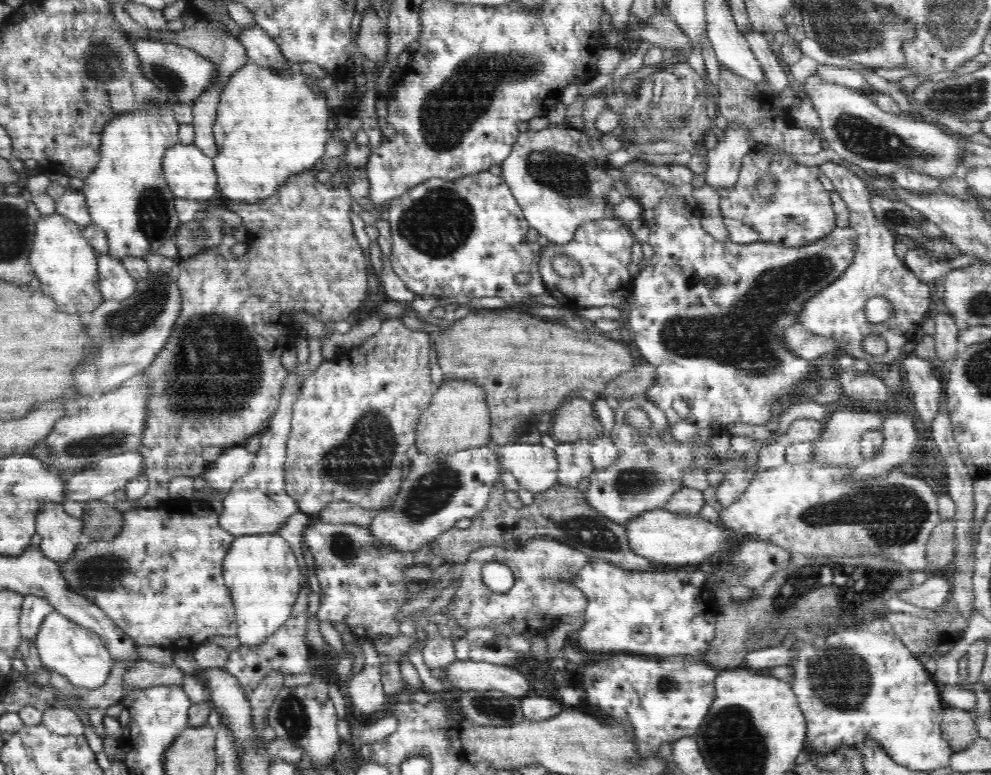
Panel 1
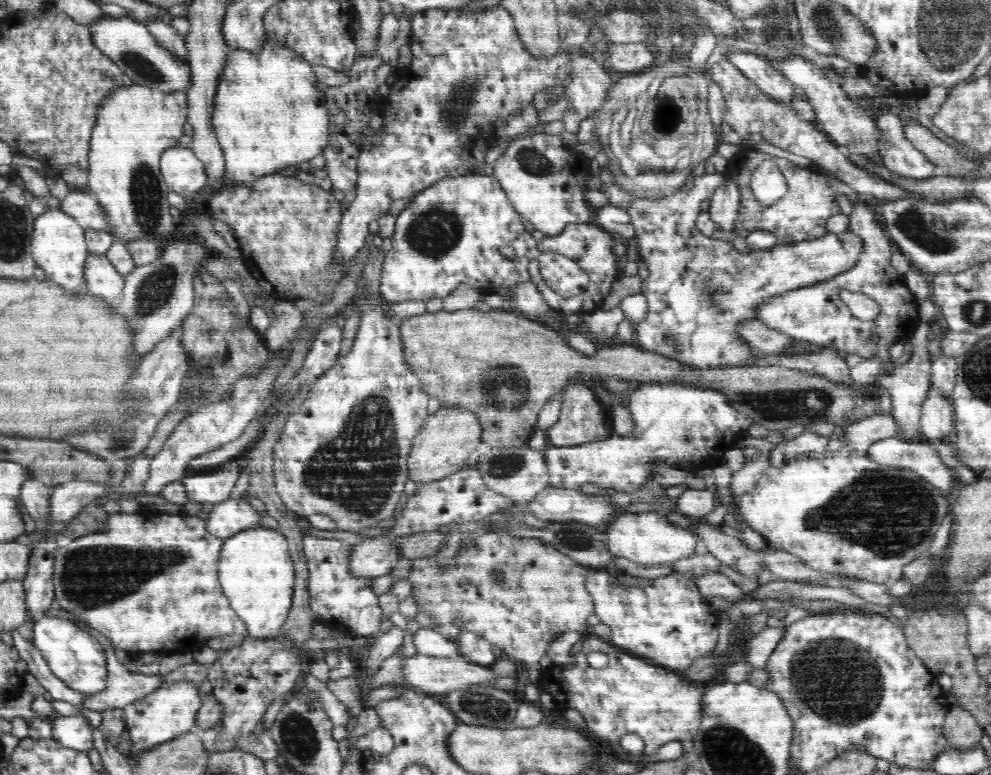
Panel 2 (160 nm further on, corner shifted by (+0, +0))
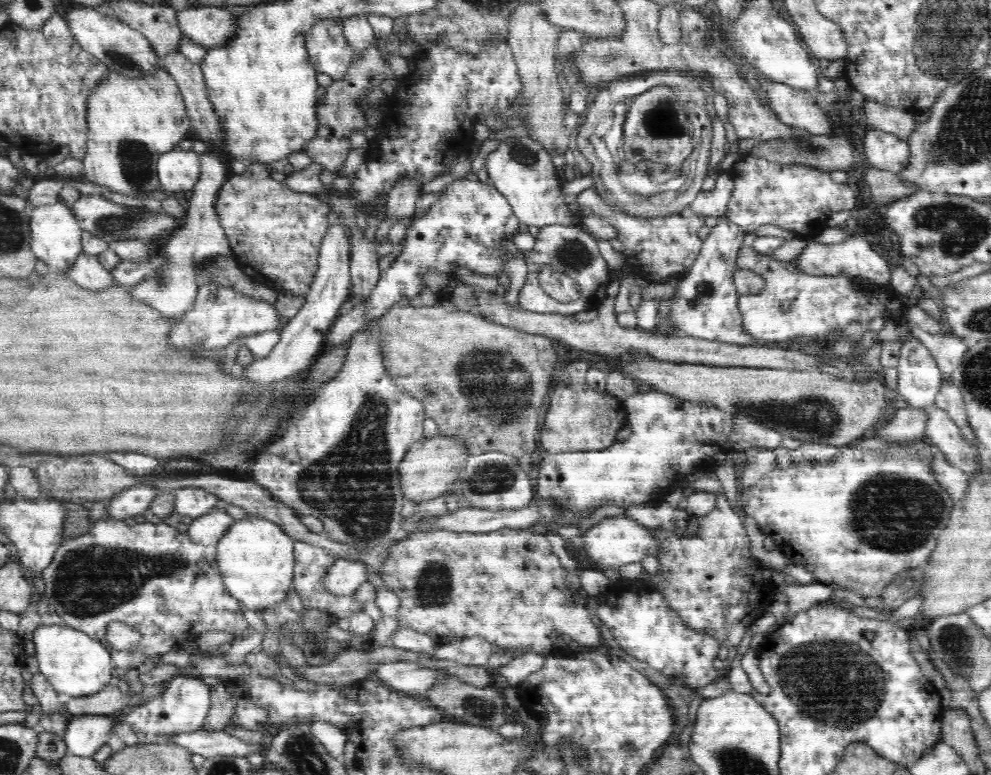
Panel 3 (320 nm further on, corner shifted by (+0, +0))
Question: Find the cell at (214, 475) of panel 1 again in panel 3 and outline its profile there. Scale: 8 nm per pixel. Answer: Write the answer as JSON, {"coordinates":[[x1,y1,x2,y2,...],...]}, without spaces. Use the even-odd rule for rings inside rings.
{"coordinates":[[178,488,175,492,174,511,180,516,189,516,191,519,198,518,215,508,218,498,203,488]]}

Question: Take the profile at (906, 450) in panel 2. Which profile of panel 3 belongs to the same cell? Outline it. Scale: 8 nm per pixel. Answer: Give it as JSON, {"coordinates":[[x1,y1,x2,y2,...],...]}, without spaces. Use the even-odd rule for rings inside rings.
{"coordinates":[[935,454,931,457,930,467,934,471,936,482,948,492,954,502,962,500,962,496,966,496,970,479,968,474,952,466,940,454]]}

